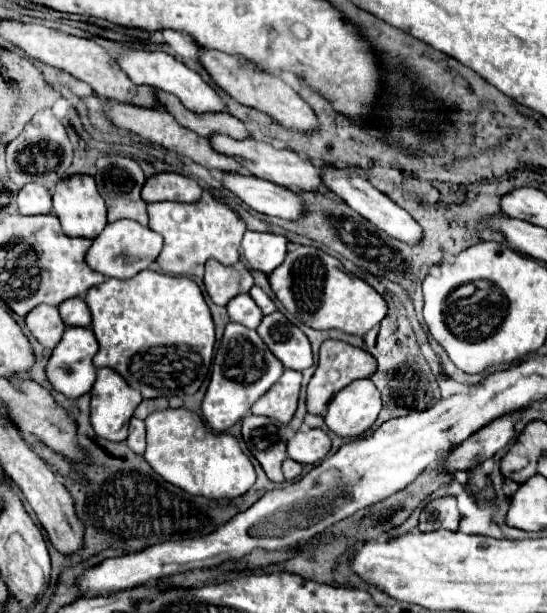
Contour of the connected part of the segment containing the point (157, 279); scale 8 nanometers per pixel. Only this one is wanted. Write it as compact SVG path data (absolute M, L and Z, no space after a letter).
M143 270L129 280L109 278L93 286L85 302L91 310L91 330L99 342L99 352L93 358L97 368L113 368L129 386L139 390L143 398L171 398L195 394L209 374L215 346L215 326L201 288L187 276L169 276L155 270Z

